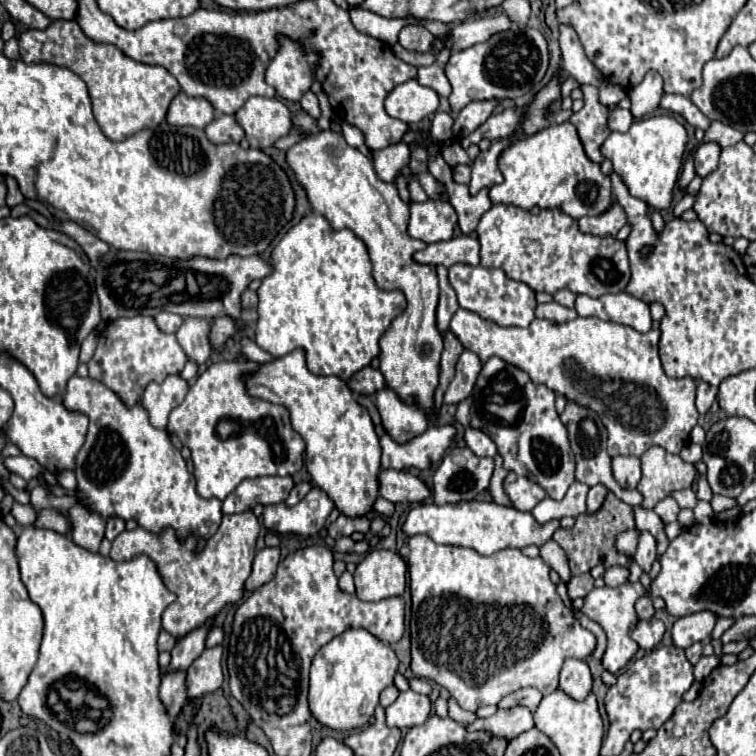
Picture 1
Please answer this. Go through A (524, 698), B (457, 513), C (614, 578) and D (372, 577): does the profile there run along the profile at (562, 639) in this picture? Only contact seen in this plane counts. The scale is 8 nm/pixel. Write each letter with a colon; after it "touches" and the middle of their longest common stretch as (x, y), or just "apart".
A: touches (521, 688)
B: touches (464, 546)
C: apart
D: touches (406, 566)

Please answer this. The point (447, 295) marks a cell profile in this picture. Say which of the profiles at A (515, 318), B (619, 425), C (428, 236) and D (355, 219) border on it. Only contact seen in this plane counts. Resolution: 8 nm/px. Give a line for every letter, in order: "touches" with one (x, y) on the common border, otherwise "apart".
A: touches (453, 288)
B: touches (452, 317)
C: apart
D: touches (438, 301)

